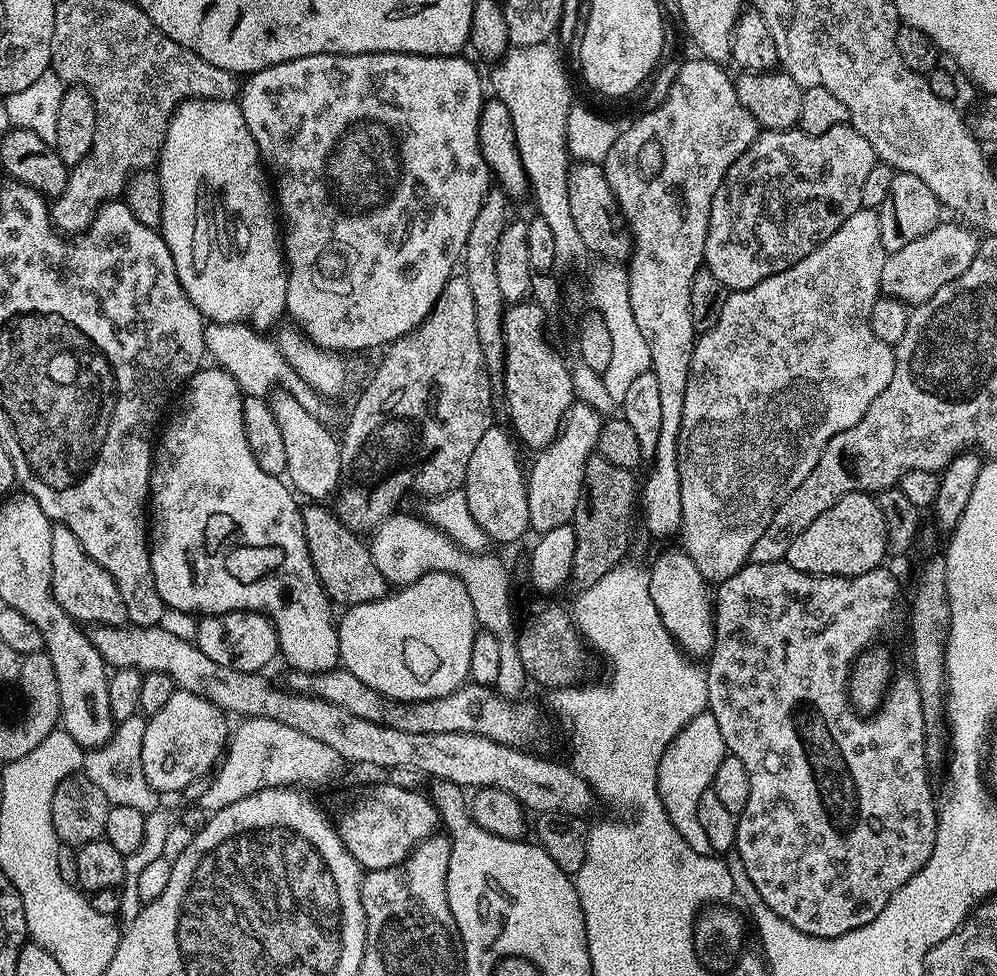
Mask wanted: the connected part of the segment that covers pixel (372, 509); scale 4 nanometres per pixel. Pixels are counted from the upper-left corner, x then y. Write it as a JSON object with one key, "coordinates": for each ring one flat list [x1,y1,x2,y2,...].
{"coordinates":[[453,274,442,294,438,294,432,313,413,332,387,345,382,355,384,357,376,373,369,378,352,413,347,413,342,428,344,436,339,437,341,476,334,513,357,534,371,533,385,518,393,515,401,507,400,499,407,492,417,492,423,498,435,498,463,489,470,454,474,454,474,446,478,446,482,434,486,434,486,430,494,424,494,385,488,377,488,367,484,364,482,346,478,342,470,282,466,282,463,274]]}

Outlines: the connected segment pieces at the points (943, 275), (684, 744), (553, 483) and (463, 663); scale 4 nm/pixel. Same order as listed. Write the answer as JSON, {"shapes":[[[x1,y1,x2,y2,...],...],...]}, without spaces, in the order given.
{"shapes":[[[942,222,937,228,930,230,930,234,922,234,922,238,891,253,884,262,880,279,881,293,915,306,925,304,927,300,934,298,934,294,938,294,938,290,942,290,942,286,959,278,966,266,974,262,974,254,980,248,977,233,971,227,960,224]],[[700,712,687,723,677,736,672,739,670,746,663,752,659,765,656,767,659,798,677,836,685,839,696,854,710,856,714,854,710,838,703,829,698,817,698,799,712,785,713,778,722,764,722,758,728,755,725,739,711,712]],[[574,402,564,415,560,432,545,448,535,453,536,461,532,469,529,467,526,472,530,528,533,533,549,532,554,530,554,526,573,523,576,508,582,503,584,467,596,452,601,423,601,413,589,405]],[[431,572,413,584,389,591,381,600,354,604,345,607,343,612,344,617,339,617,336,630,340,664,354,674,354,678,362,678,366,686,378,690,378,694,405,702,433,700,458,690,469,679,470,646,474,646,478,625,474,602,470,602,466,586,462,586,454,574]]]}

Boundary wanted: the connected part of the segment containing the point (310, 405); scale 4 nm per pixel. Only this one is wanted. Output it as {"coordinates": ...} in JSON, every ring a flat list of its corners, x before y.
{"coordinates":[[209,321,205,325,203,332,205,353,211,359,213,357,215,363,218,363,221,367,224,367,228,373,230,373,234,380,238,382,238,386,244,396,267,397,271,393,271,390,279,385,283,391,288,392,292,397,296,398,298,403,304,407,309,414,314,416,316,420,320,421,321,424,332,430,341,427,344,418,342,414,340,416,339,412,330,405,333,403,330,403,325,397,317,395,308,383,303,382,294,368,290,366,284,358,282,358,282,354,278,350,276,344,269,337,266,339,263,336,265,336,263,333,260,333,257,329,249,327,248,324,218,323,216,321]]}

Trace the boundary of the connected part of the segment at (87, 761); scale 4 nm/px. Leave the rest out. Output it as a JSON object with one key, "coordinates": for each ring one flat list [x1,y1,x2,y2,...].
{"coordinates":[[140,714,119,721,113,727,111,738,103,746,85,751,82,769,83,775,88,776,90,782,94,782,98,790,102,790,102,794,106,794,109,805,131,806,132,809,142,810,146,814,161,807,162,804,161,793,152,789,150,782,146,782,146,770,142,770,142,738,146,738,147,725,147,719]]}

